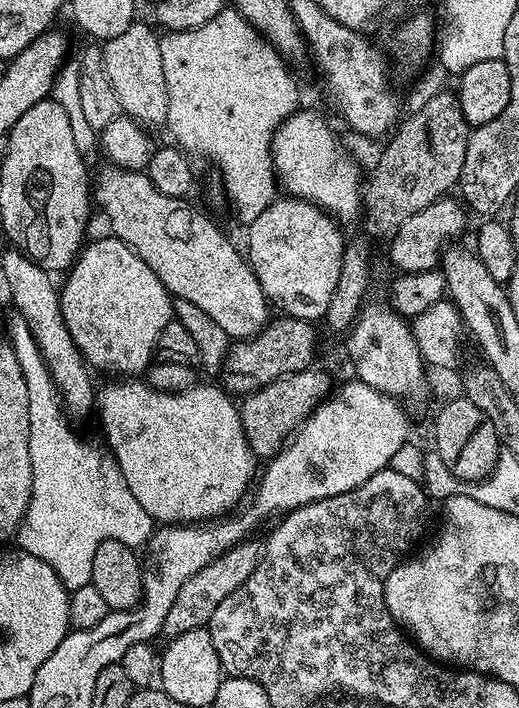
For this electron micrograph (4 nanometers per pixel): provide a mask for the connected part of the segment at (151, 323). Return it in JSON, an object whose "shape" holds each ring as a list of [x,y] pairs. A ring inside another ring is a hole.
{"shape":[[[110,236],[87,243],[63,280],[60,288],[62,318],[85,361],[93,369],[116,372],[112,374],[143,373],[157,355],[156,343],[166,322],[174,318],[173,297],[162,286],[158,274],[154,274],[154,270],[150,270],[150,266],[146,266],[146,262],[138,258],[132,247],[123,244],[115,236]]]}

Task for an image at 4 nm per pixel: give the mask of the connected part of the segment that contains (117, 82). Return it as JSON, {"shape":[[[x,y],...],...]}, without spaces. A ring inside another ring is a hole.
{"shape":[[[132,23],[118,37],[103,41],[102,47],[106,74],[110,74],[110,86],[114,86],[114,94],[118,94],[121,113],[151,126],[163,125],[168,119],[168,91],[166,74],[162,70],[160,36],[157,29],[149,24]]]}

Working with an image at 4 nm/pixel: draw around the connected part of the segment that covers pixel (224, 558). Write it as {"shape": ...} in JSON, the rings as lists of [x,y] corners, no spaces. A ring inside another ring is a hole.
{"shape":[[[252,539],[241,541],[206,566],[202,566],[202,570],[198,570],[198,574],[194,574],[194,578],[190,578],[190,582],[186,582],[182,590],[178,590],[178,598],[174,598],[170,614],[166,614],[163,630],[165,637],[179,638],[187,632],[207,629],[210,618],[214,618],[214,610],[218,610],[218,606],[222,606],[222,601],[230,598],[230,594],[234,594],[234,590],[238,590],[238,586],[242,586],[242,582],[250,578],[250,574],[258,566],[260,557],[264,555],[263,543],[259,539]]]}

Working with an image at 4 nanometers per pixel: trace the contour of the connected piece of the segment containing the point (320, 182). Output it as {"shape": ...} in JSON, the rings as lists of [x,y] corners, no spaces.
{"shape":[[[298,110],[288,117],[272,137],[272,167],[278,184],[289,197],[309,200],[323,208],[341,225],[362,216],[362,169],[336,132],[316,112]]]}

